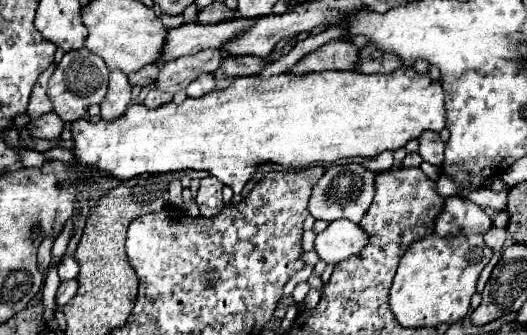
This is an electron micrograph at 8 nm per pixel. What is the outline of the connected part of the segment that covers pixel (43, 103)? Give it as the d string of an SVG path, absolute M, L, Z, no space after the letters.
M52 63L52 65L38 77L38 81L36 81L34 89L32 89L30 103L28 103L28 115L30 115L30 119L36 119L36 117L52 111L52 103L50 103L50 99L48 99L48 95L46 95L46 87L48 87L48 79L50 79L50 75L54 73L54 69L56 69L56 63Z

